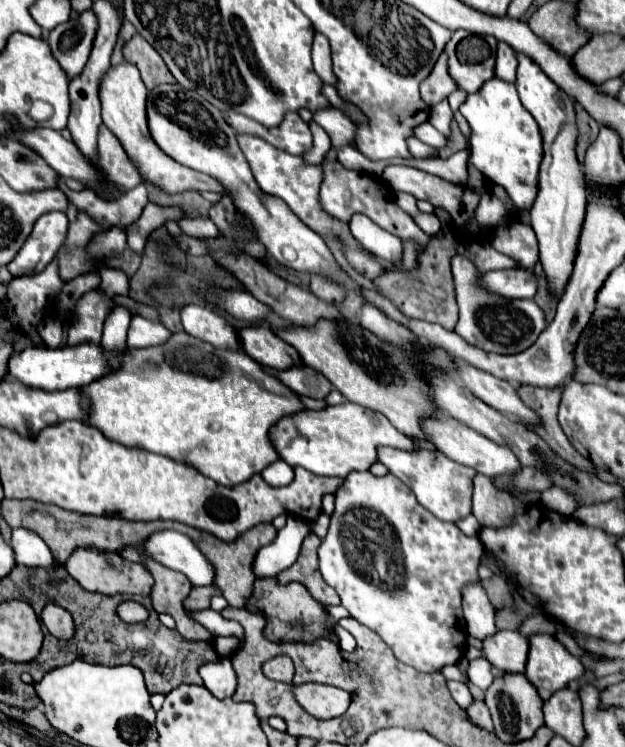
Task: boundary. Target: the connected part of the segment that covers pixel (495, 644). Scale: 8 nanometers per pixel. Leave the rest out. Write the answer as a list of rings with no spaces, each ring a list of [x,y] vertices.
[[[498,630],[496,636],[484,640],[484,656],[502,672],[524,672],[530,642],[516,630]]]

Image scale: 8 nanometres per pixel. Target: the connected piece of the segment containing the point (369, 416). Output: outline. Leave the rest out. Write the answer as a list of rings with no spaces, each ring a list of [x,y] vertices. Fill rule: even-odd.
[[[344,402],[340,406],[330,406],[322,412],[298,412],[294,416],[282,418],[272,428],[272,442],[290,466],[302,466],[312,474],[320,476],[348,476],[352,470],[370,470],[374,462],[378,462],[378,448],[390,446],[396,450],[418,450],[414,440],[398,432],[386,416],[376,412],[368,412],[358,404]]]

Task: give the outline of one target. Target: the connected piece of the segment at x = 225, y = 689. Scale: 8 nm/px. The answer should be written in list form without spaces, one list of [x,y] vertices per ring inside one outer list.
[[[220,658],[218,662],[208,662],[200,666],[200,676],[202,676],[204,688],[208,688],[212,696],[220,700],[230,698],[236,690],[236,674],[228,658]]]

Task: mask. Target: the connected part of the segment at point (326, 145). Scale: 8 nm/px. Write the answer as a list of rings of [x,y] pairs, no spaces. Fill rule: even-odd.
[[[310,122],[310,130],[312,130],[312,134],[314,134],[314,144],[312,144],[310,152],[302,154],[302,158],[304,158],[304,162],[308,162],[308,164],[318,164],[318,162],[324,160],[324,156],[326,156],[326,152],[330,150],[332,144],[330,144],[330,136],[328,136],[316,122]]]

